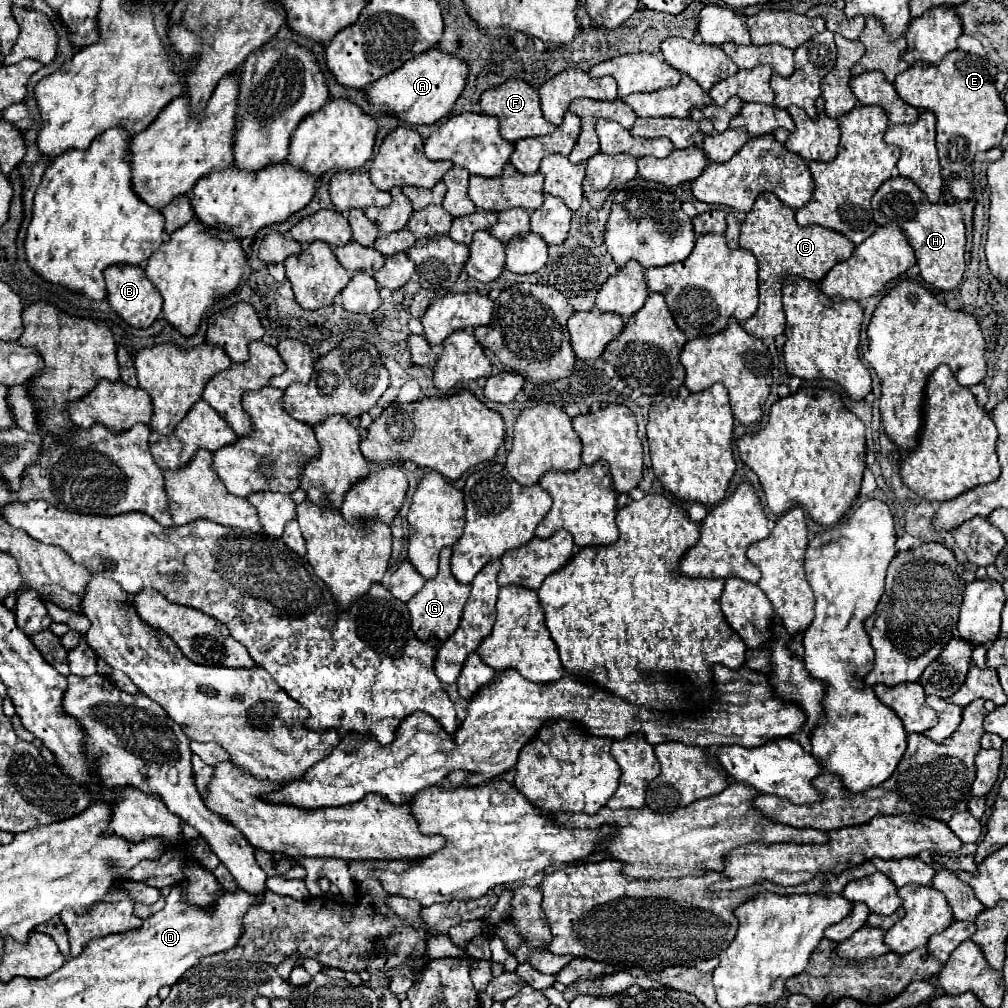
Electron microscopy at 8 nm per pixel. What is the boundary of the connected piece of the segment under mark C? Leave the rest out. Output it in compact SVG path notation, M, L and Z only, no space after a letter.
M764 192L756 198L752 210L746 214L746 220L742 222L742 234L740 234L740 246L750 250L756 260L758 260L758 288L760 288L760 304L758 304L758 310L756 314L744 322L744 330L756 338L776 338L780 334L784 334L784 326L786 326L786 316L784 316L784 310L782 310L782 282L780 278L784 274L796 274L796 276L802 276L806 280L812 280L812 282L818 282L826 276L826 272L838 264L838 262L844 262L850 258L852 250L854 250L854 244L842 236L840 232L832 232L828 228L822 228L822 226L798 226L796 220L794 220L794 210L790 210L786 204L782 204L772 192Z

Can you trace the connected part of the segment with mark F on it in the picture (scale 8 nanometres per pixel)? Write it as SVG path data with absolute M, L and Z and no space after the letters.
M510 78L504 84L482 92L480 106L482 106L484 114L492 114L492 116L498 118L500 134L508 142L516 142L520 138L528 138L528 136L544 136L544 134L550 134L550 132L556 130L556 126L546 122L544 116L542 116L540 102L538 102L538 92L528 82L518 80L518 78Z

